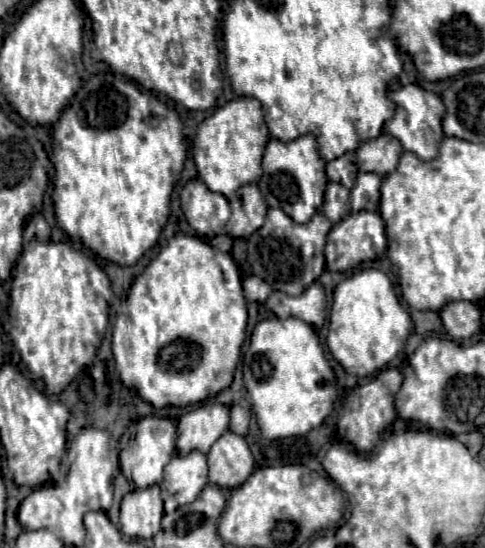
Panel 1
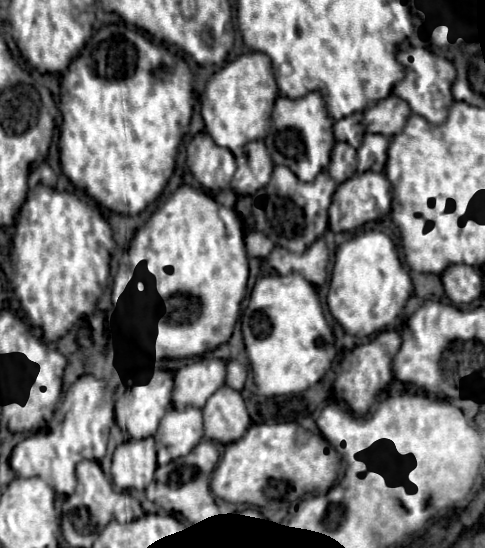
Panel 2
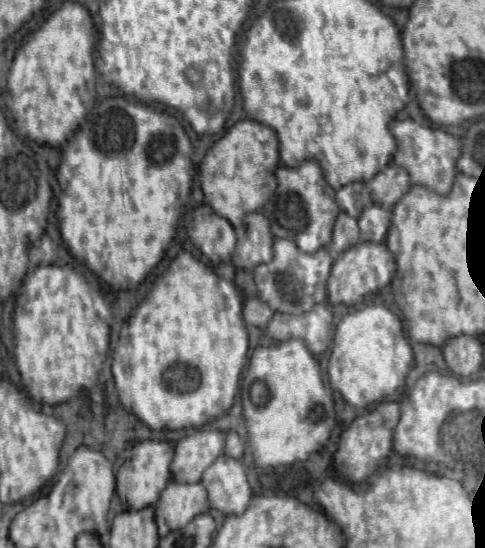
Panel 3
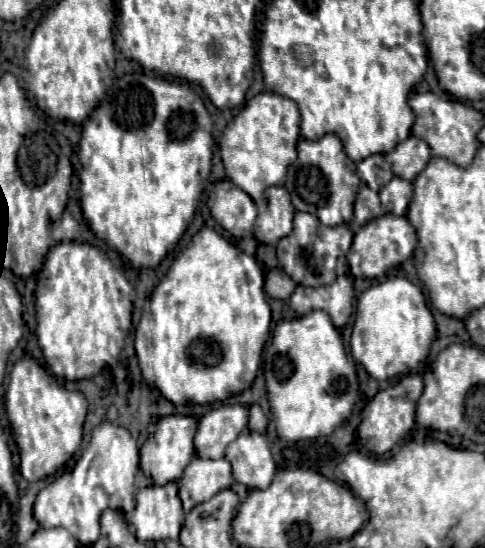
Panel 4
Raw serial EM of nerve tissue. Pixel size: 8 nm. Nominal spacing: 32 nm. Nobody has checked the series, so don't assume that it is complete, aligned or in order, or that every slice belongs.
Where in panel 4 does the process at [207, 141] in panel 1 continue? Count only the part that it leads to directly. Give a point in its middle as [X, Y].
[261, 143]

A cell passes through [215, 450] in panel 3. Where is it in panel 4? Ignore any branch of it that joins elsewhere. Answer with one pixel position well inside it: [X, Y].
[219, 427]

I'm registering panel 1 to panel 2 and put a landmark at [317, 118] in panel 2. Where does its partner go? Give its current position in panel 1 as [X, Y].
[310, 159]

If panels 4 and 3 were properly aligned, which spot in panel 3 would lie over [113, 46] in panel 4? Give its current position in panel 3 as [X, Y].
[94, 70]

